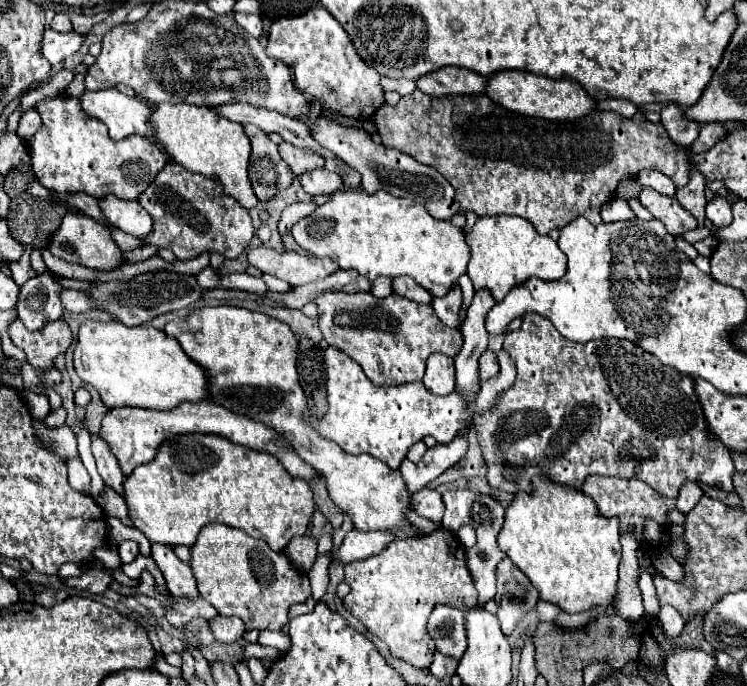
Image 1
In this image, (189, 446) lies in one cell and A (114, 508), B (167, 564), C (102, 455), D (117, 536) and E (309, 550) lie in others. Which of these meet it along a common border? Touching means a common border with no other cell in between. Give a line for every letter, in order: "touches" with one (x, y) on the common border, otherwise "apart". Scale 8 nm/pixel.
A: touches (128, 511)
B: touches (163, 544)
C: touches (123, 488)
D: touches (143, 534)
E: touches (291, 538)

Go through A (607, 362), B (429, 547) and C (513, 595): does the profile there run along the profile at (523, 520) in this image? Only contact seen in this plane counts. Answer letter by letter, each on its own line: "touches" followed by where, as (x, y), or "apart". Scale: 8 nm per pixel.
A: touches (550, 480)
B: apart
C: touches (525, 575)

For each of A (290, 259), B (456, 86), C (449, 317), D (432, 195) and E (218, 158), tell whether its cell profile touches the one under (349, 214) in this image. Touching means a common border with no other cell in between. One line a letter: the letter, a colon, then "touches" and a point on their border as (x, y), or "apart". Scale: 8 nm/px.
A: touches (324, 256)
B: apart
C: touches (446, 293)
D: touches (406, 198)
E: apart

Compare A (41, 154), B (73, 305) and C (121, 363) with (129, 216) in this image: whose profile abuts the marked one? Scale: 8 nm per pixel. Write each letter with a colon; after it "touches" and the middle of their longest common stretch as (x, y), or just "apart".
A: touches (118, 198)
B: apart
C: apart

